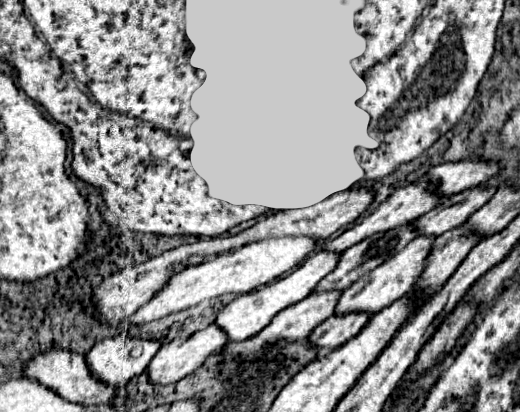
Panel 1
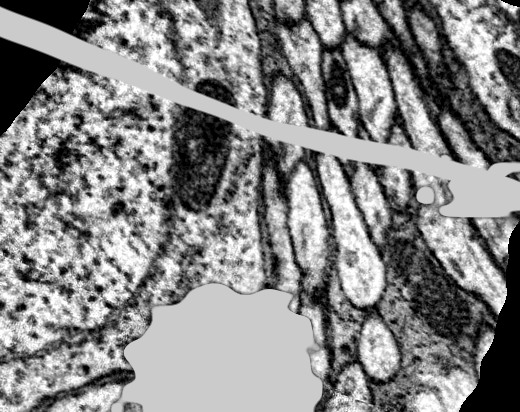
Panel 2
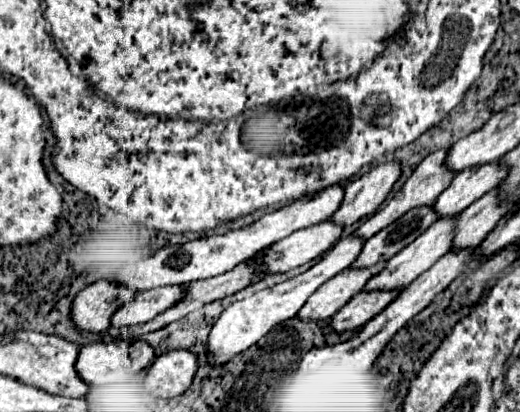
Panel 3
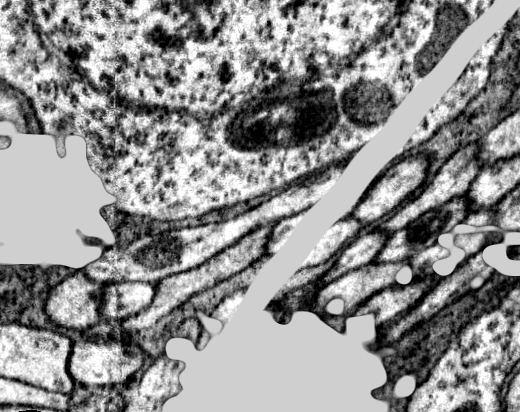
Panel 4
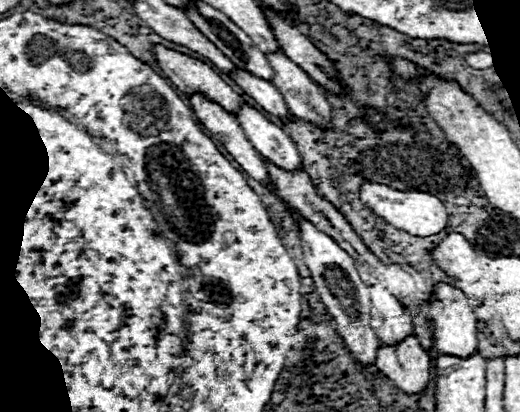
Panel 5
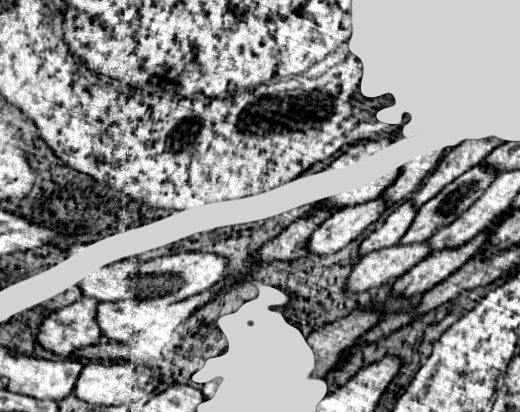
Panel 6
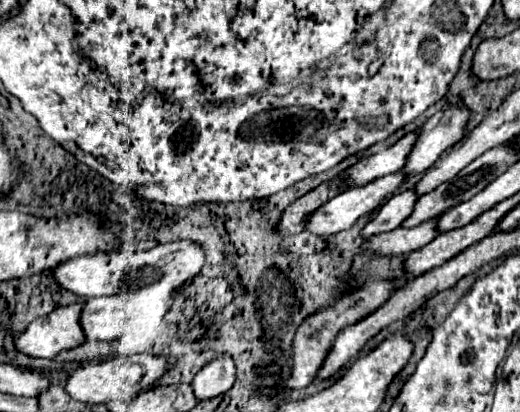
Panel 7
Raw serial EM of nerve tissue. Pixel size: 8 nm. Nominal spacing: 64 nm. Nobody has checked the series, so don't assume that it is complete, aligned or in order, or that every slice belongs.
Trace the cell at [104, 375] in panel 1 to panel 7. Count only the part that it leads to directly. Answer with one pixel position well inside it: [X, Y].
[114, 380]

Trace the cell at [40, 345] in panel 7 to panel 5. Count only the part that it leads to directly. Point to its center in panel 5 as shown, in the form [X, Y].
[405, 363]

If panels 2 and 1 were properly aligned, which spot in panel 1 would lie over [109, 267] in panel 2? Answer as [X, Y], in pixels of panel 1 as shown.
[161, 90]

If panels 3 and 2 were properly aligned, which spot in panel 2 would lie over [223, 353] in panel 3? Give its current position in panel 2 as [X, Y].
[383, 304]

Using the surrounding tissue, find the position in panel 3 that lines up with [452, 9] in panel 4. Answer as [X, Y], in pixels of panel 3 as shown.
[457, 15]

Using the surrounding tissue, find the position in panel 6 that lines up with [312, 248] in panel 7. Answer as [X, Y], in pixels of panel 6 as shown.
[324, 260]

